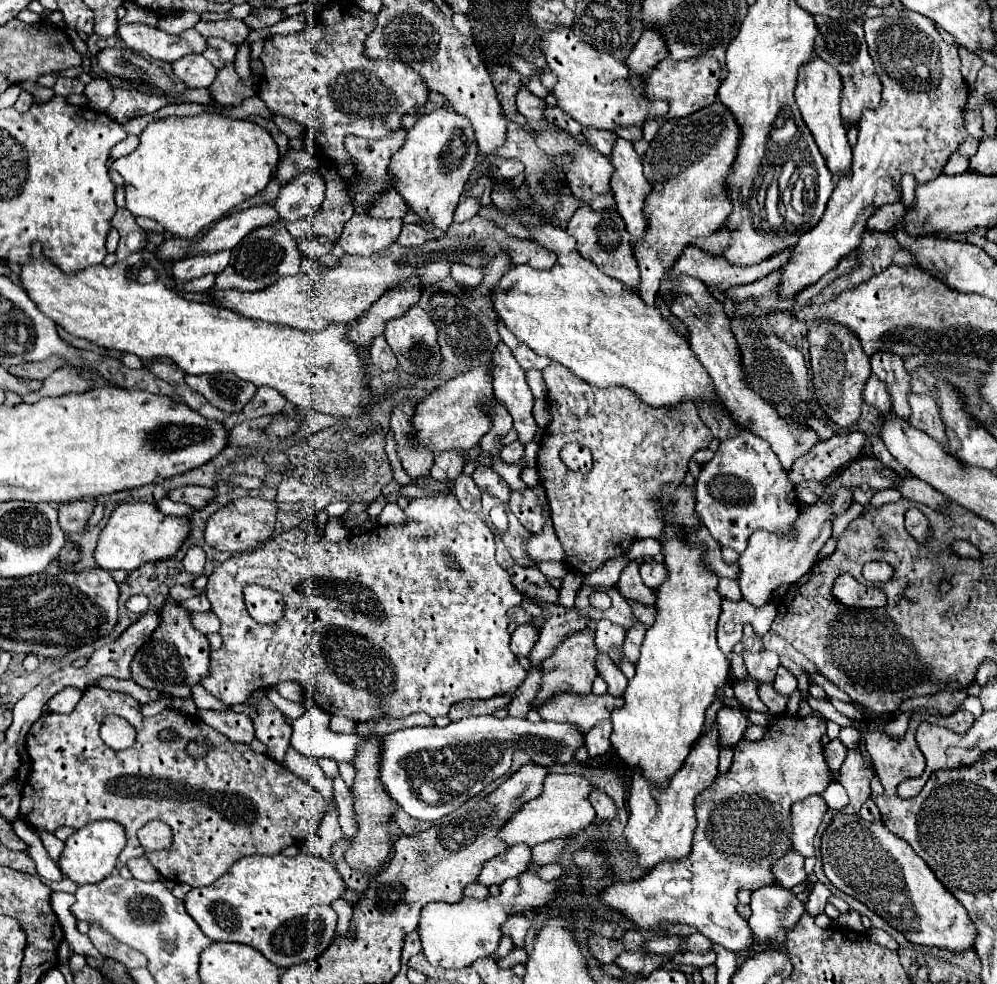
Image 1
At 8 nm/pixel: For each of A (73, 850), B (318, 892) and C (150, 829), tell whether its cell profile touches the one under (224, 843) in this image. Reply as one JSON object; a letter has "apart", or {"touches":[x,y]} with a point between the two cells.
{"A":{"touches":[116,824]},"B":{"touches":[233,864]},"C":{"touches":[158,849]}}

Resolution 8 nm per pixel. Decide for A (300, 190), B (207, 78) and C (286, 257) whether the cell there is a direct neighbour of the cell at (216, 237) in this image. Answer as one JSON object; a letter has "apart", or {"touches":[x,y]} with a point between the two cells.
{"A":{"touches":[278,210]},"B":"apart","C":{"touches":[253,231]}}

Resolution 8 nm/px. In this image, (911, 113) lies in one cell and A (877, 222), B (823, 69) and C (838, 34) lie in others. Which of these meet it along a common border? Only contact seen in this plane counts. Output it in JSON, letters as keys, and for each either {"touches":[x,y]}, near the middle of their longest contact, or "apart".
{"A":{"touches":[878,209]},"B":{"touches":[850,164]},"C":{"touches":[875,71]}}

